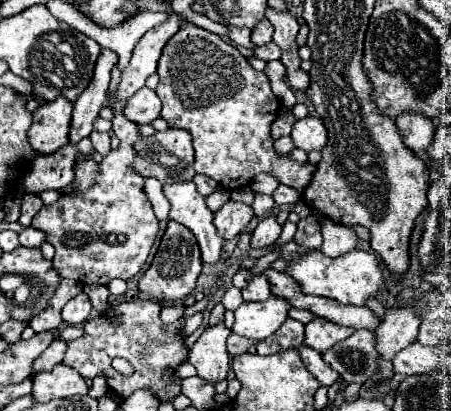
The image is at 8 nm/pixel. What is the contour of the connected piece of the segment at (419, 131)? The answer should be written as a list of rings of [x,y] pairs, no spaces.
[[[403,111],[397,117],[397,125],[401,129],[403,143],[411,151],[427,151],[431,139],[435,137],[435,123],[419,113]]]

